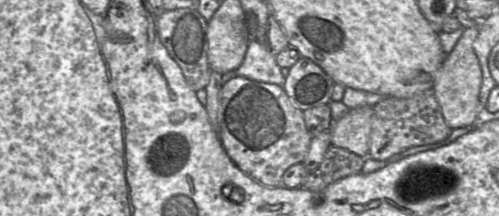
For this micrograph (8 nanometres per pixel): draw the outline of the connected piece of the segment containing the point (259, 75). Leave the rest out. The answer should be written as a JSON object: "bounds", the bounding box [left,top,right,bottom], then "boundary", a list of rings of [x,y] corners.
{"bounds":[222,40,286,87],"boundary":[[[250,40],[242,64],[235,70],[222,75],[225,84],[235,77],[245,77],[253,81],[276,84],[284,87],[286,77],[282,68],[276,62],[268,45],[261,45],[256,40]]]}

